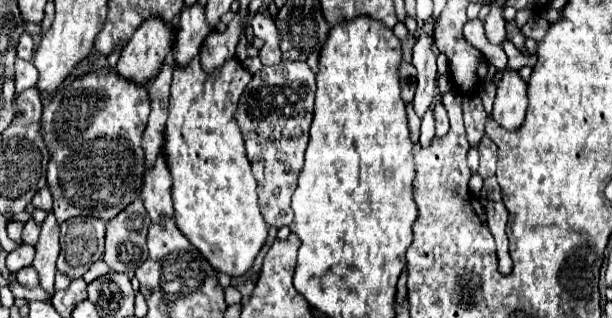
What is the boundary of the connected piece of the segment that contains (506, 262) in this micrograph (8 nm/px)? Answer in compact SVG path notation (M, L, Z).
M482 200L484 208L486 208L486 216L488 216L488 228L496 240L498 246L498 270L508 276L512 272L512 260L508 254L508 236L506 236L506 222L508 222L508 210L504 208L502 202L488 202Z

